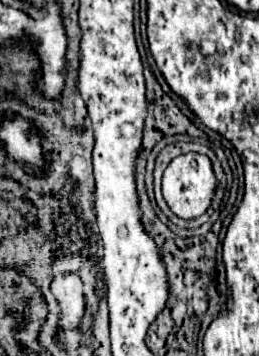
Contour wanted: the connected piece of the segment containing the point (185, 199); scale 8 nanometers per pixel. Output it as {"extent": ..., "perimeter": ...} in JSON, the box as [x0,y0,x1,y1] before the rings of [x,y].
{"extent":[163,152,217,220],"perimeter":[[[187,152],[169,162],[169,166],[163,172],[163,198],[169,204],[171,212],[179,218],[193,220],[199,218],[209,206],[217,190],[217,178],[213,172],[213,164],[205,154]]]}

